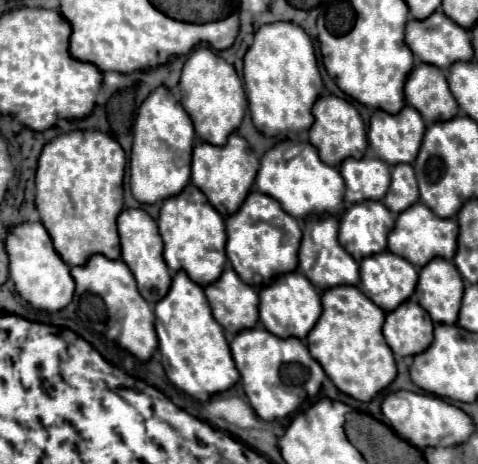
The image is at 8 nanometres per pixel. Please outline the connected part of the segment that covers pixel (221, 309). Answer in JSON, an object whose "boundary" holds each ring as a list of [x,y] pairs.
{"boundary":[[[226,268],[212,286],[204,286],[216,322],[230,334],[252,328],[258,322],[258,294],[240,276]]]}

